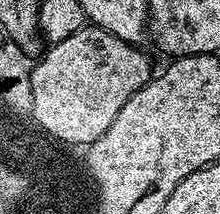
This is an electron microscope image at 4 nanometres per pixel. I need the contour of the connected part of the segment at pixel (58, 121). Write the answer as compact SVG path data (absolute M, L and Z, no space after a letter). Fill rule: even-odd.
M84 24L77 32L73 32L73 36L65 36L65 40L48 45L42 57L32 65L36 66L29 70L39 119L42 119L48 130L75 141L87 141L100 132L104 133L105 128L117 120L117 112L121 112L125 100L129 100L133 92L137 92L153 77L151 62L139 49L138 45L90 24Z

